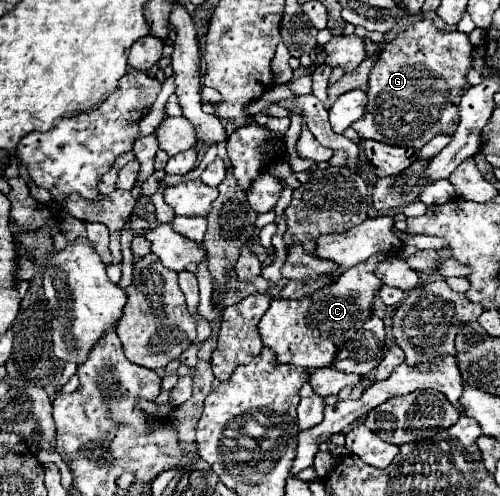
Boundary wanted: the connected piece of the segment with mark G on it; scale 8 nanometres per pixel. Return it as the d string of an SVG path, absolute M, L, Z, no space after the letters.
M419 20L419 22L411 24L405 32L397 34L383 48L383 52L369 76L369 88L367 88L369 102L367 102L365 114L351 128L361 138L371 138L371 140L377 140L383 144L405 146L405 148L421 148L437 134L451 136L459 122L457 102L461 102L461 94L465 94L465 90L469 90L465 74L473 66L471 50L473 50L473 46L469 42L469 36L463 32L457 32L457 30L455 32L439 32L433 26L433 20Z

